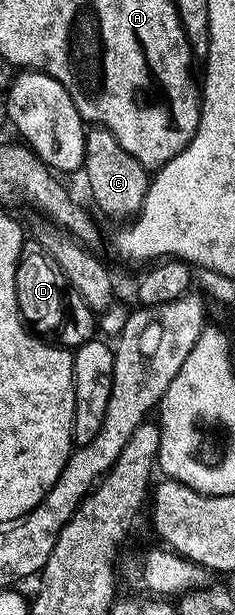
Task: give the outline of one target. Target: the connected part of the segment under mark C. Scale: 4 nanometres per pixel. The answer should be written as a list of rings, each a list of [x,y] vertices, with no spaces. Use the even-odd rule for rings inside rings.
[[[99,126],[87,129],[84,137],[84,167],[82,176],[88,179],[88,188],[92,191],[92,200],[108,216],[124,222],[135,217],[148,193],[150,172],[122,146],[118,146],[118,138],[110,134],[110,130]]]

